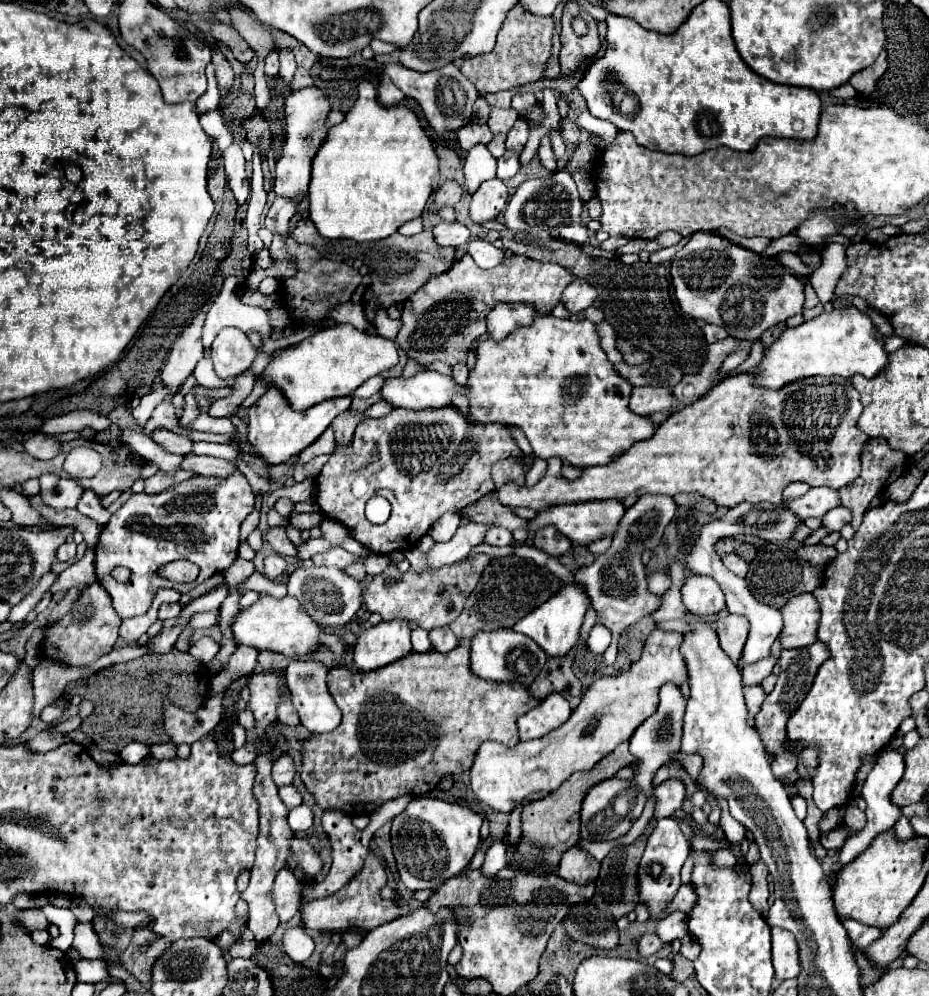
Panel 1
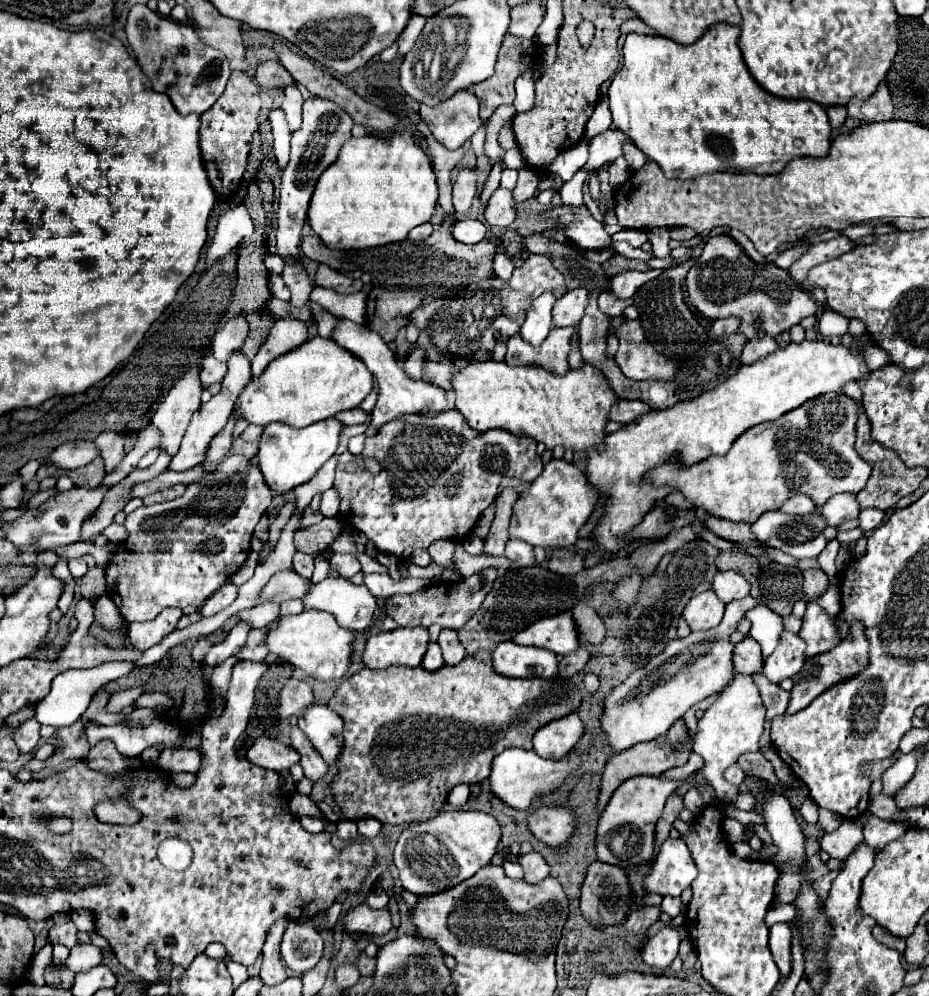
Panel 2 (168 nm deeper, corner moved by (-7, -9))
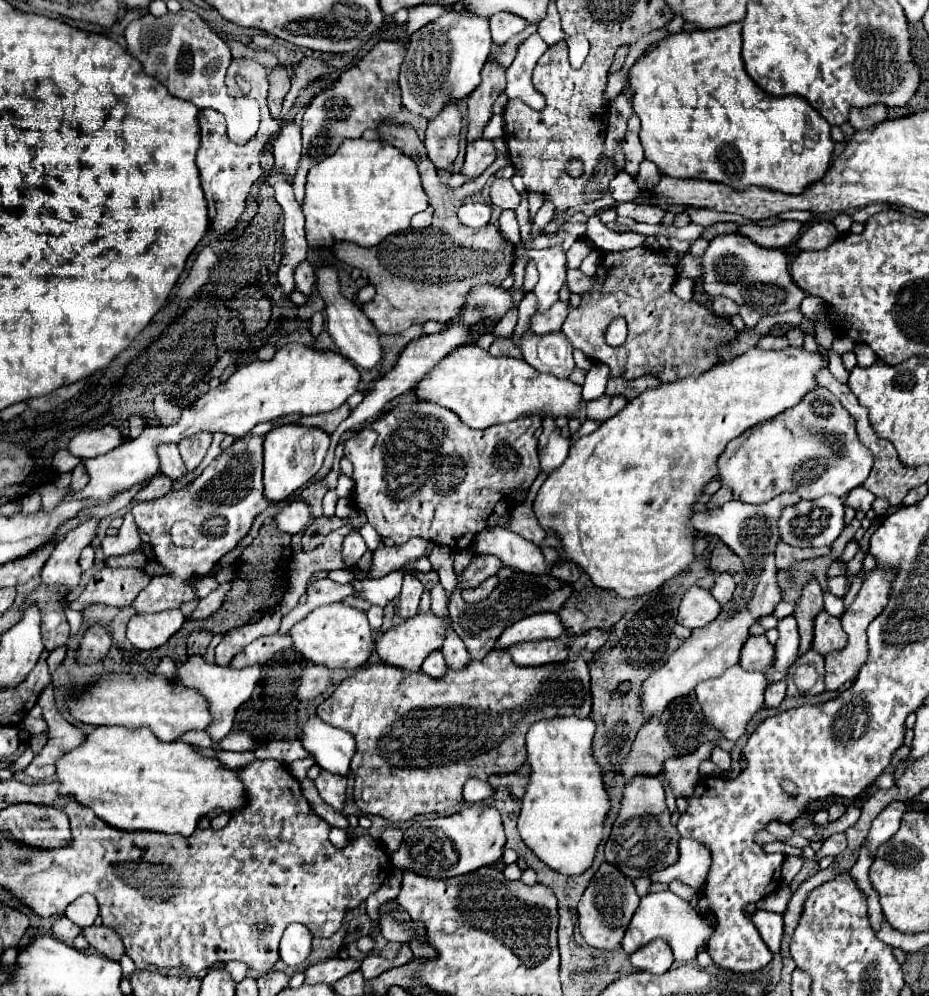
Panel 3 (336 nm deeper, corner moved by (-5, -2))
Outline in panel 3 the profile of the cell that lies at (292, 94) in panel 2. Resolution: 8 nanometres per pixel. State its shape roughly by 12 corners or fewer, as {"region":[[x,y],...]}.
{"region":[[293,121],[273,139],[273,169],[293,185],[301,133]]}

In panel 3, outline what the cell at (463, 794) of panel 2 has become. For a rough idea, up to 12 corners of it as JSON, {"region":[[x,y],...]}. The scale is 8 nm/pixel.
{"region":[[469,779],[463,797],[469,803],[479,803],[495,795],[487,781]]}

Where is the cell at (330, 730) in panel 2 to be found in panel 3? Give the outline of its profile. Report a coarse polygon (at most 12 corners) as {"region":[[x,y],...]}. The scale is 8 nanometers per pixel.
{"region":[[309,717],[305,749],[325,771],[345,777],[355,737]]}

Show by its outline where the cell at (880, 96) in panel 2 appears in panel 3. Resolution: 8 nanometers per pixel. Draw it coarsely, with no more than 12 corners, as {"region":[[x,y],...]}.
{"region":[[853,109],[849,123],[855,131],[871,131],[887,119],[887,109]]}

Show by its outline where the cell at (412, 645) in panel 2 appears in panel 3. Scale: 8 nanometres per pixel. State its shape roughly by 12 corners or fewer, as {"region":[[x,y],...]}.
{"region":[[417,613],[379,635],[387,665],[417,673],[443,647],[445,619]]}

